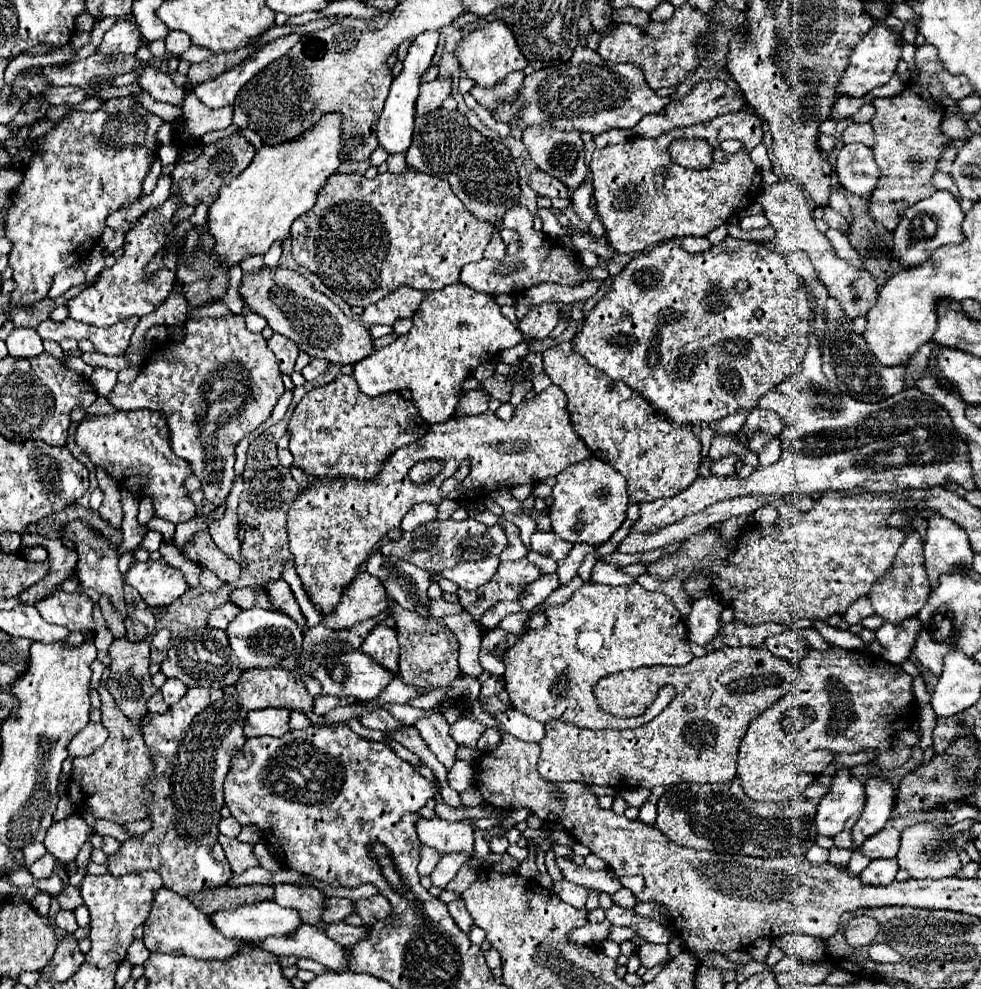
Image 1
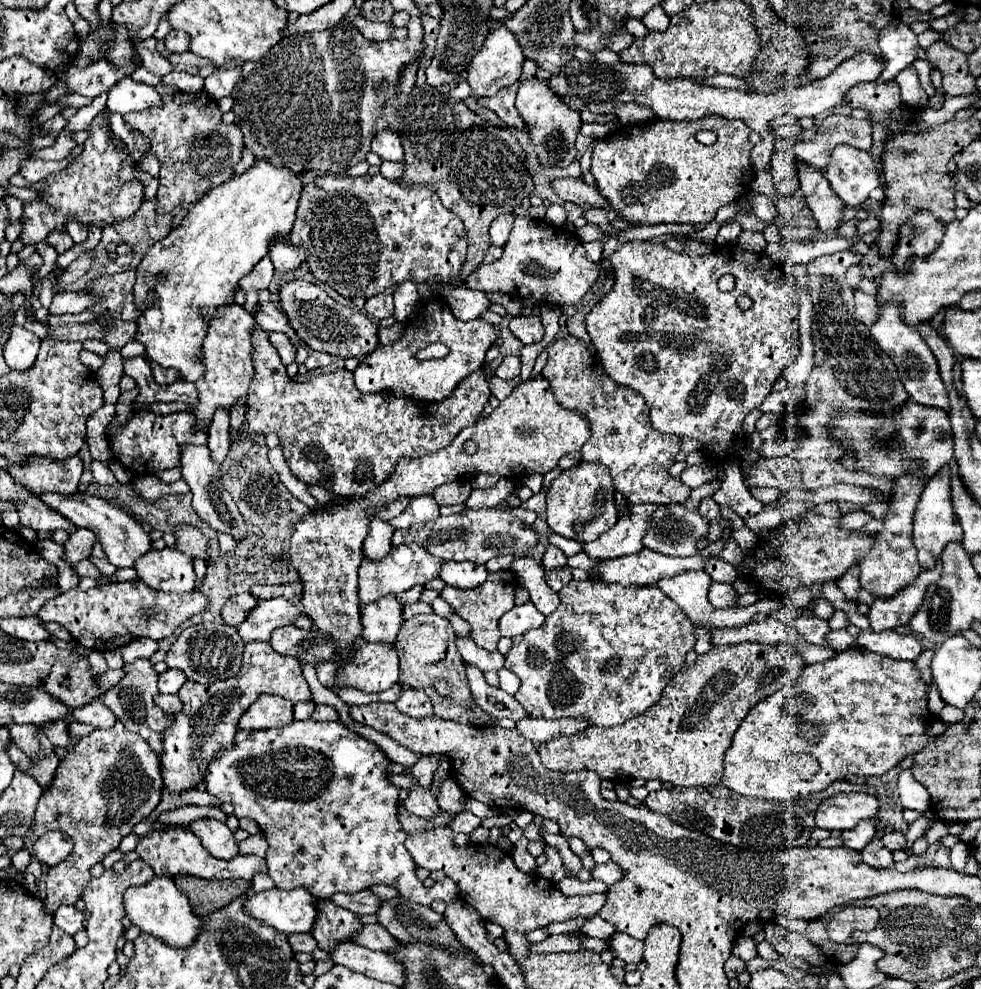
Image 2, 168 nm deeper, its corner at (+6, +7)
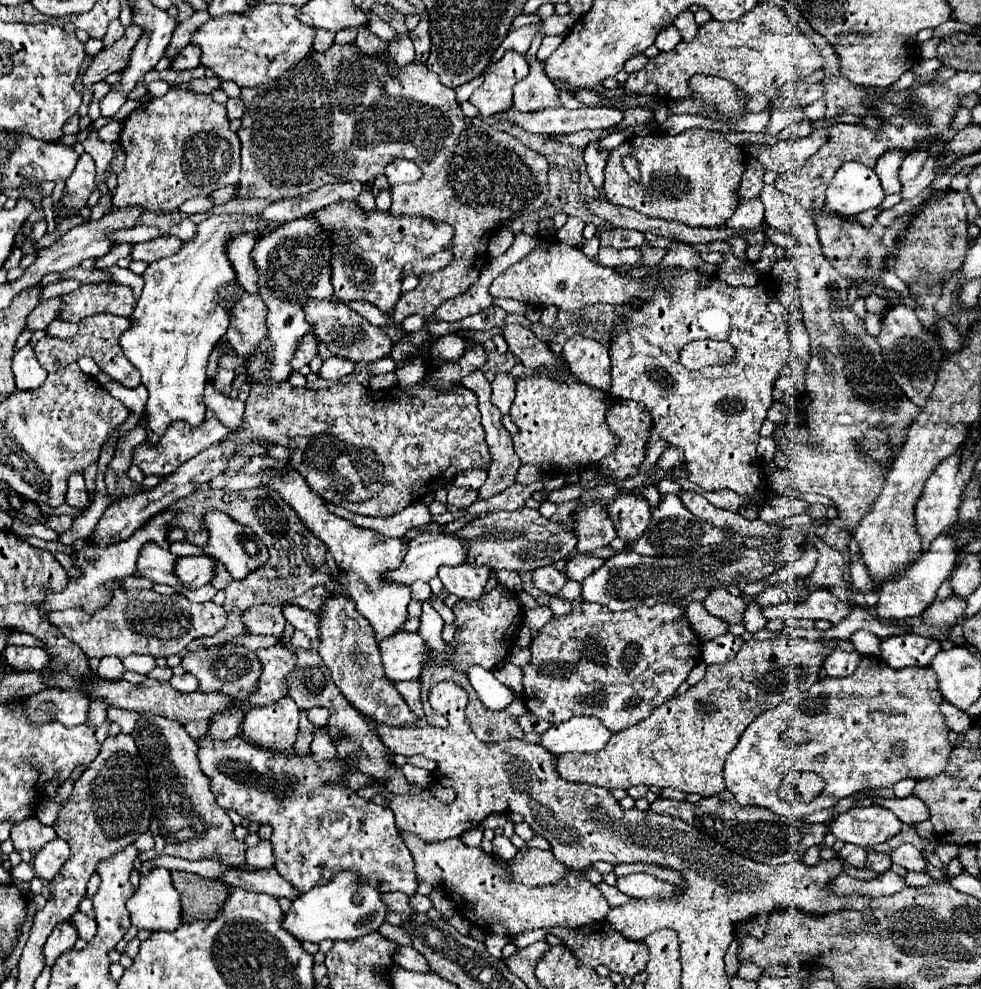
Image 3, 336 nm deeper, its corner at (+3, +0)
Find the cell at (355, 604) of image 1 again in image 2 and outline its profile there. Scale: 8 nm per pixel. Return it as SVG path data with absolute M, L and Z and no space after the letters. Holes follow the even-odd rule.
M401 544L393 546L389 556L385 556L381 562L363 560L359 568L359 604L371 604L383 596L401 596L403 592L411 590L415 584L425 584L439 576L443 566L441 558L431 556L425 548L419 548L417 544Z

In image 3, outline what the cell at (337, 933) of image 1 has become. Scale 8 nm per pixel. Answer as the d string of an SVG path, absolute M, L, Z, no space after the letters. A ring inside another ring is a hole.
M398 947L396 955L394 955L394 961L396 961L400 967L408 969L408 971L420 971L420 973L430 971L430 965L428 965L426 957L420 955L414 947Z

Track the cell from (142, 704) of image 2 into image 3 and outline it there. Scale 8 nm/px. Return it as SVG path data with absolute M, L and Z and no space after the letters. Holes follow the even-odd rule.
M144 713L132 737L148 767L152 793L150 833L156 837L154 849L140 853L140 861L150 861L160 855L174 855L188 861L216 859L228 865L244 863L244 853L248 847L244 841L234 837L234 823L228 813L218 807L210 791L210 779L202 773L196 757L198 745L184 731L184 727L166 717Z

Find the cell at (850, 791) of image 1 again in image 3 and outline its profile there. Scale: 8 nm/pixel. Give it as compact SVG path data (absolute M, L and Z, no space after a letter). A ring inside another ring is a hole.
M852 807L848 813L838 815L832 825L830 833L844 841L858 847L874 847L890 837L898 835L902 829L902 821L884 807Z

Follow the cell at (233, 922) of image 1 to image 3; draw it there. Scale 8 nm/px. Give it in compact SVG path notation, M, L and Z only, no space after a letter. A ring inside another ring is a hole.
M340 871L332 881L318 885L302 893L284 915L282 927L290 931L298 941L320 943L324 939L332 941L352 941L362 935L376 931L386 921L386 907L382 903L382 893L376 887L360 881L356 871Z

